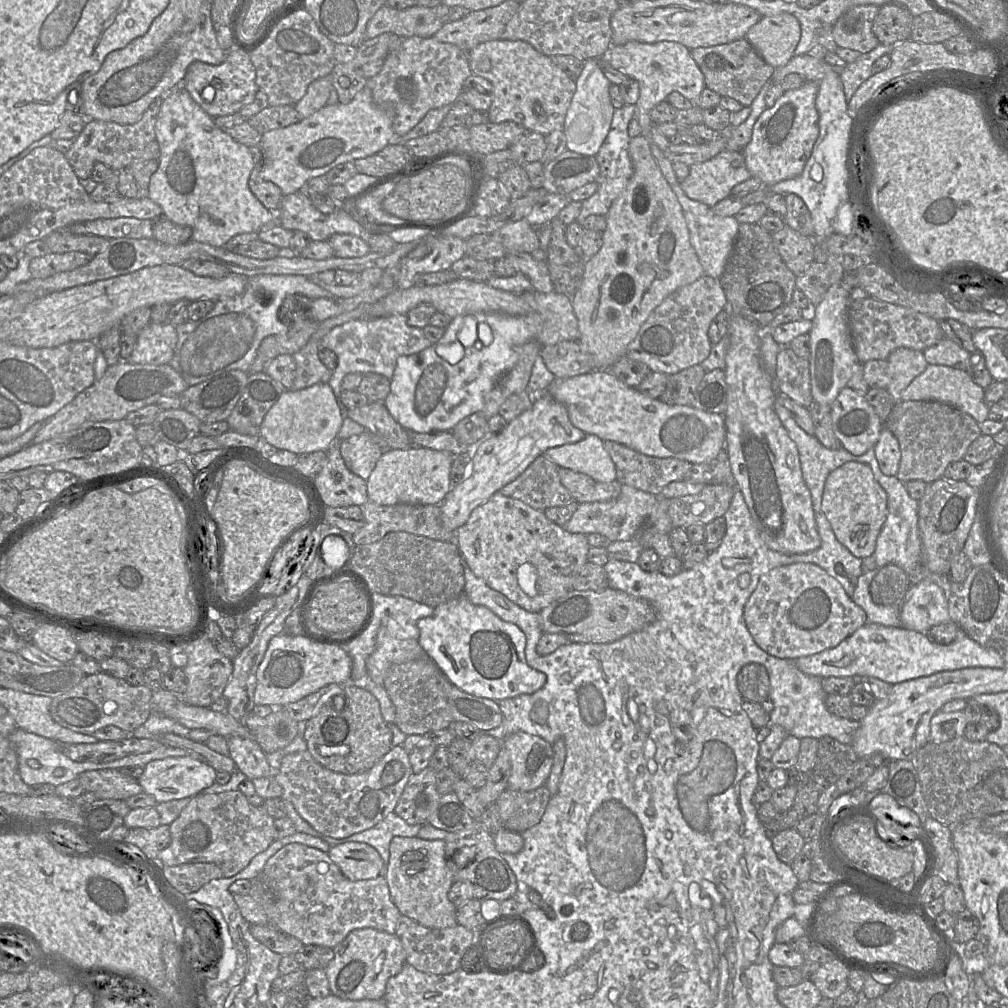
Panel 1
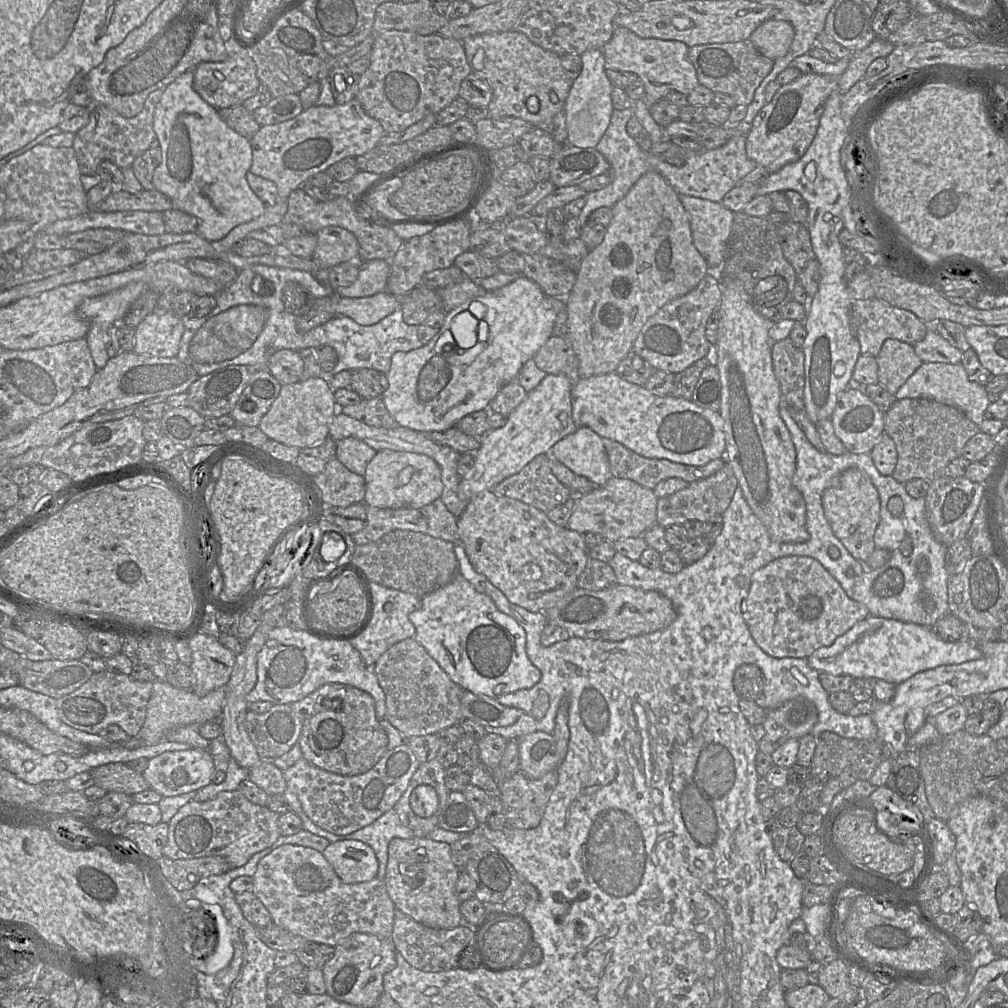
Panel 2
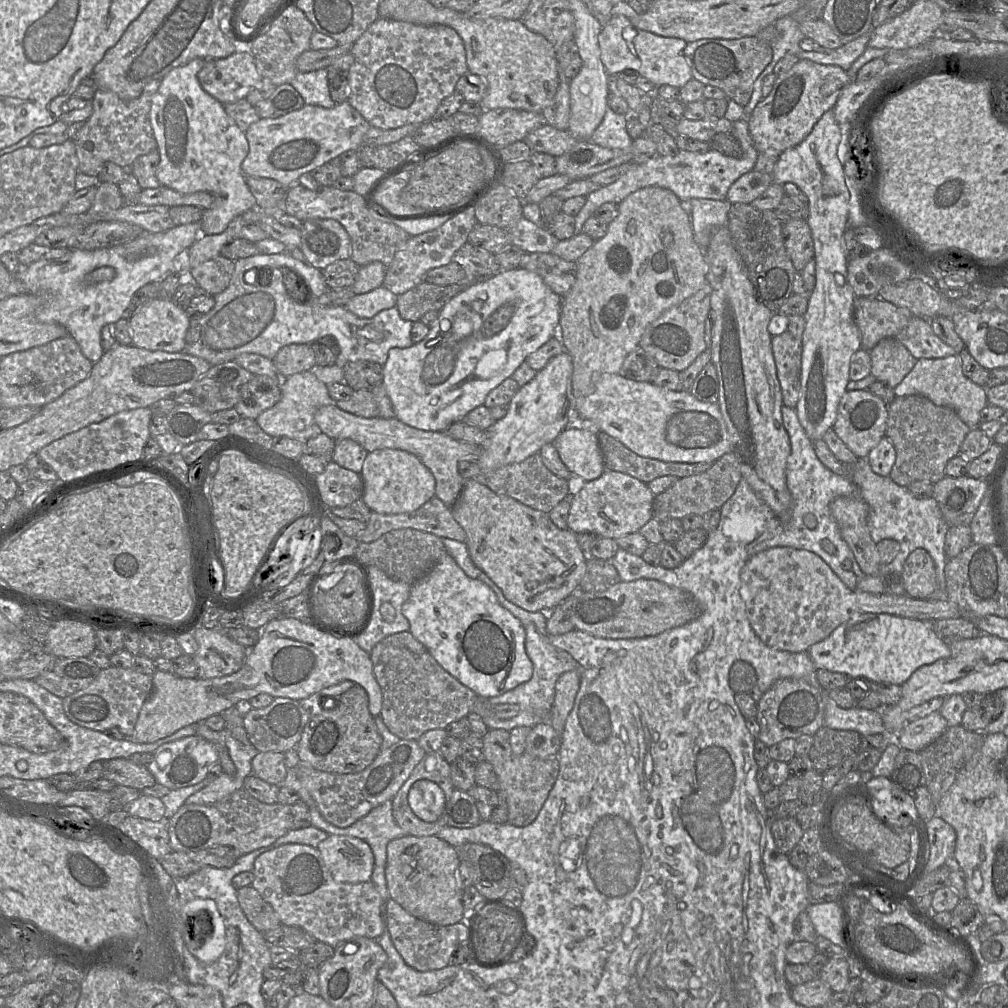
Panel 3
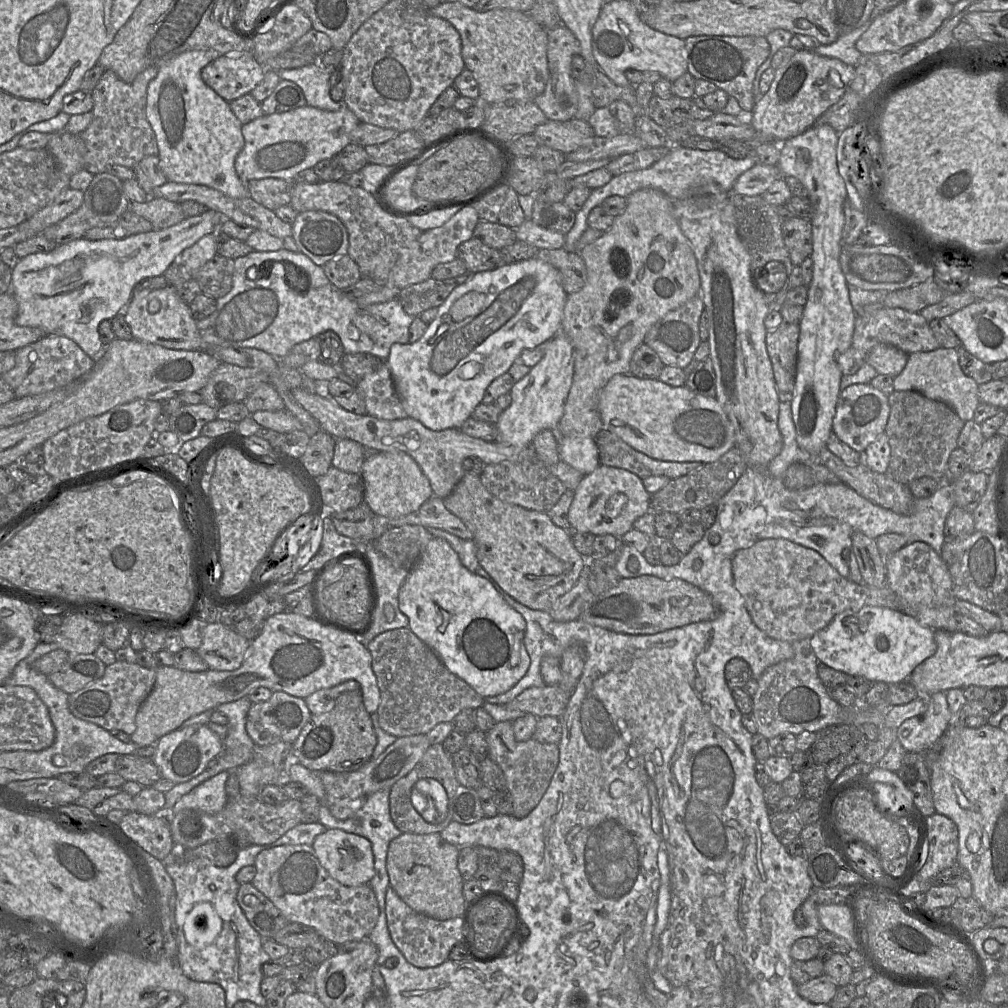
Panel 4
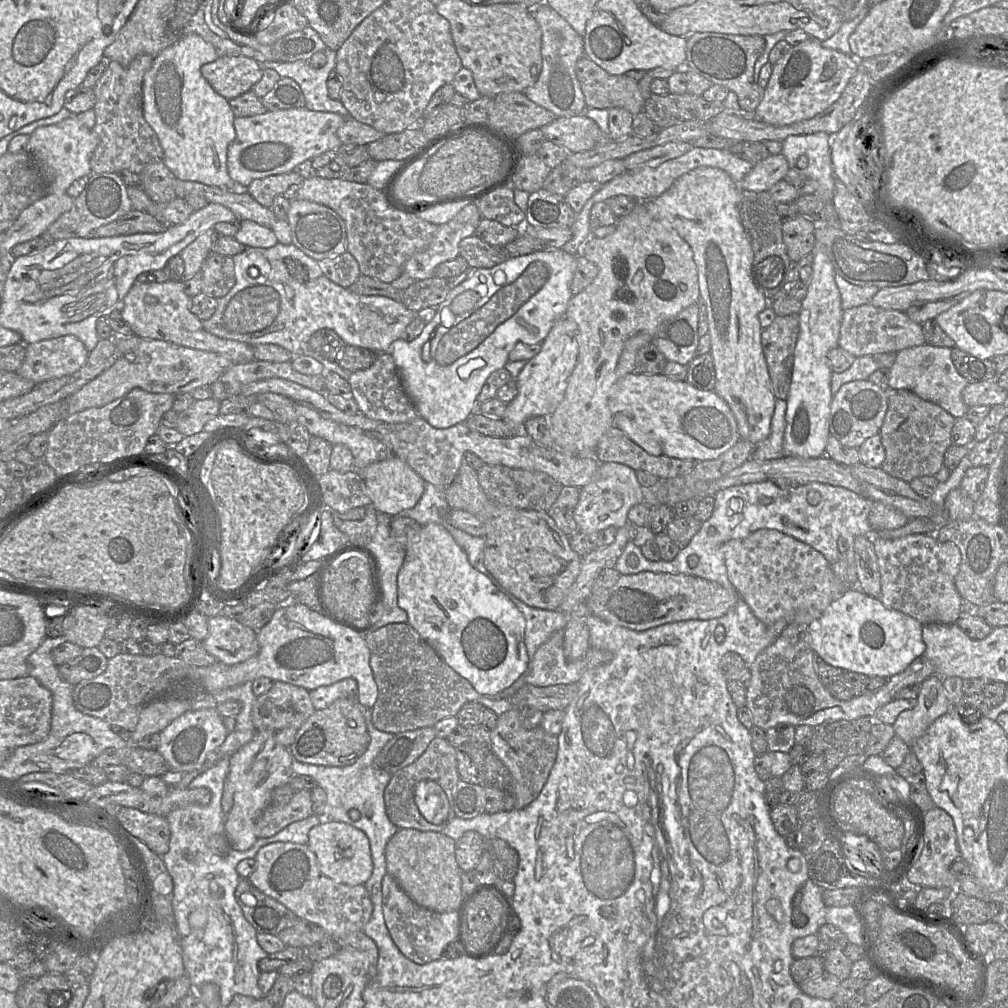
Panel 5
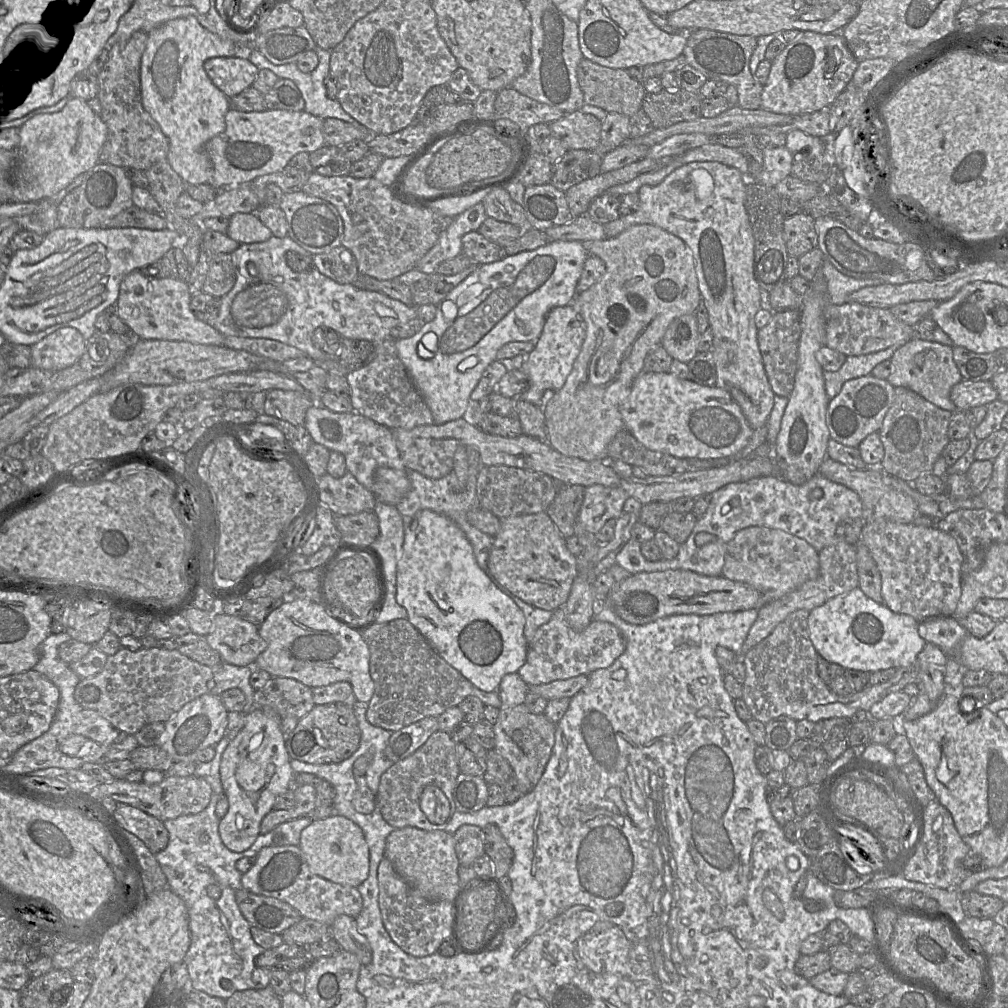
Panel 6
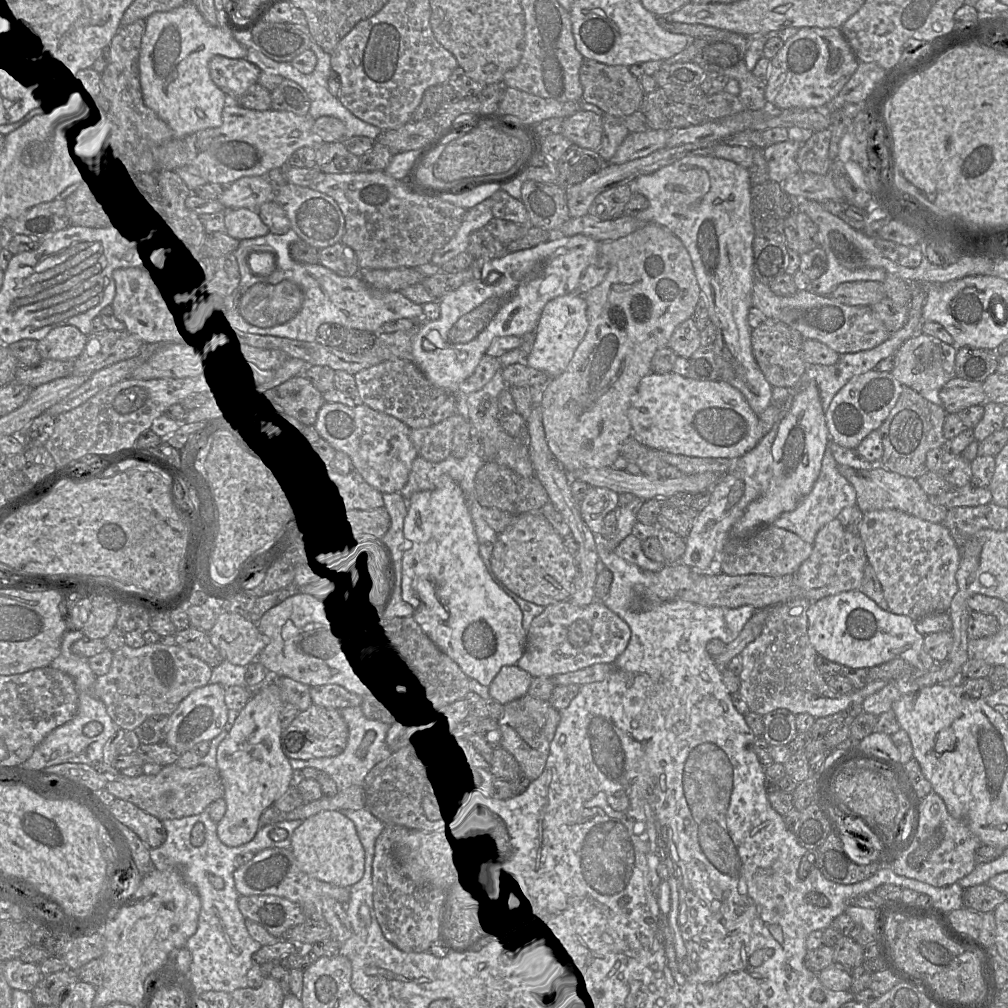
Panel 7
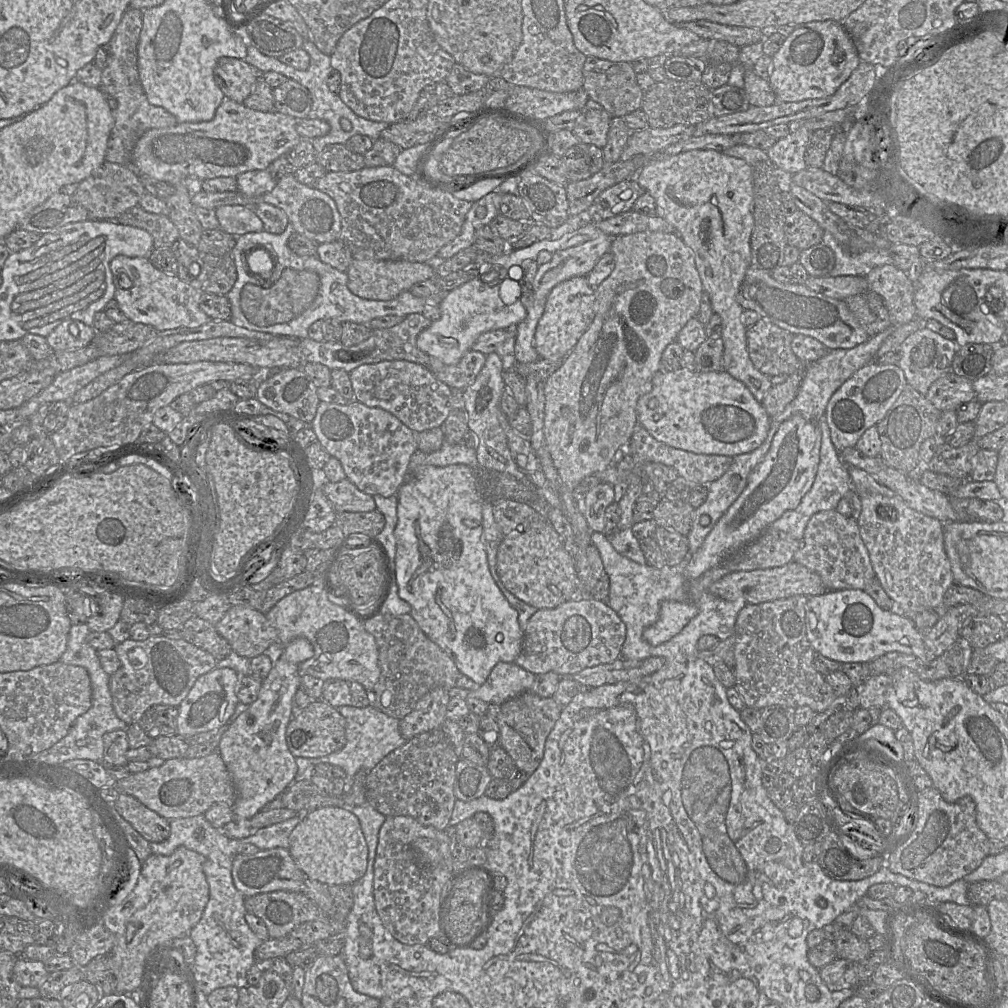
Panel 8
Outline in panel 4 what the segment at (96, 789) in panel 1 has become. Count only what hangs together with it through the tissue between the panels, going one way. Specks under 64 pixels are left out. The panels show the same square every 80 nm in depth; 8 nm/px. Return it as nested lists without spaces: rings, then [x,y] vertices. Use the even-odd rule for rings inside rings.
[[[134,754],[119,756],[115,772],[125,781],[134,781],[143,787],[150,787],[162,778],[152,758],[139,757]]]

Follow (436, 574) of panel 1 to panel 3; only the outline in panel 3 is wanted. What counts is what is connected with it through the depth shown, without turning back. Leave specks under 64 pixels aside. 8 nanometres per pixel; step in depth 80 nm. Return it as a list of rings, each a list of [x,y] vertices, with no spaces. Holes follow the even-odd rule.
[[[413,528],[392,530],[382,535],[378,540],[371,543],[359,543],[353,559],[368,571],[368,566],[376,566],[381,569],[390,579],[397,582],[413,584],[424,577],[439,561],[440,557],[447,553],[440,537]]]

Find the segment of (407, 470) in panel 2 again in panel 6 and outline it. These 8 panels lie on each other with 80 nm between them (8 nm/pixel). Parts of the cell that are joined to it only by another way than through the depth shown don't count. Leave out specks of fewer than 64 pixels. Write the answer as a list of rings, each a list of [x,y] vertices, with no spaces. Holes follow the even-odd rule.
[[[379,467],[374,472],[372,493],[378,501],[396,506],[410,487],[406,470]]]

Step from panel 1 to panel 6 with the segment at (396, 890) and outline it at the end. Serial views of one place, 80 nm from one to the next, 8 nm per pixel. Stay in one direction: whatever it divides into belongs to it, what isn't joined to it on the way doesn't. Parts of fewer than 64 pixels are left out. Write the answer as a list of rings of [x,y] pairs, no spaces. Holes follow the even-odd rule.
[[[415,827],[395,829],[386,840],[385,857],[393,865],[395,871],[420,895],[432,901],[457,901],[463,887],[460,887],[458,868],[460,862],[454,849],[453,835],[444,830],[425,831]]]

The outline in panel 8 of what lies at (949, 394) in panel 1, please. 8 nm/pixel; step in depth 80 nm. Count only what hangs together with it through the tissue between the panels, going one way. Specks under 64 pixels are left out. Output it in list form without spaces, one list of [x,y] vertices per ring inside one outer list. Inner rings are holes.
[[[922,324],[899,347],[898,366],[904,372],[908,385],[925,396],[933,382],[952,370],[952,362],[959,348],[956,342],[944,338]]]

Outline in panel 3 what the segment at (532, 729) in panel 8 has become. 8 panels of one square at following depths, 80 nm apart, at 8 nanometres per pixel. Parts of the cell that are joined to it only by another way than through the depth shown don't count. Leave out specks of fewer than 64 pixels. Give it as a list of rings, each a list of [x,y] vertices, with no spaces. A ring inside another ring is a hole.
[[[491,729],[483,736],[484,761],[489,762],[497,775],[499,781],[499,791],[503,793],[508,804],[508,823],[524,827],[531,824],[539,814],[550,790],[552,789],[559,772],[558,757],[537,758],[526,752],[514,755],[510,746],[510,733],[504,729]]]

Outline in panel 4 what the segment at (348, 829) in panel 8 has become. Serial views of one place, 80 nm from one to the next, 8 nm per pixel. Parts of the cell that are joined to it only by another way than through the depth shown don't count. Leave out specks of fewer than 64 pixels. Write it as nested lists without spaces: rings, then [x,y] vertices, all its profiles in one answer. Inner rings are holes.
[[[327,829],[315,837],[312,848],[322,865],[332,878],[344,886],[356,887],[369,884],[374,876],[374,856],[368,839],[341,829]]]

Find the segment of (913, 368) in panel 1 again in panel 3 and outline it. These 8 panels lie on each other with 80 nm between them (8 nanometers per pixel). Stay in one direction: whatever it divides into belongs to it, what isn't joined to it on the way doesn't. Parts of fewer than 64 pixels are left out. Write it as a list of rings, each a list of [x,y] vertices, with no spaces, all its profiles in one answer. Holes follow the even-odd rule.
[[[895,337],[882,339],[870,350],[871,374],[895,388],[913,369],[918,359]]]

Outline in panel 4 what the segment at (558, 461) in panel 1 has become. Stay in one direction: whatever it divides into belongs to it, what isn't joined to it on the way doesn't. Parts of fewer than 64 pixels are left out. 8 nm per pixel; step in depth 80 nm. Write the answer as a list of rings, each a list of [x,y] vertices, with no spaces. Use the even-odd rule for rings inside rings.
[[[559,437],[559,456],[584,476],[600,465],[598,448],[592,437]]]

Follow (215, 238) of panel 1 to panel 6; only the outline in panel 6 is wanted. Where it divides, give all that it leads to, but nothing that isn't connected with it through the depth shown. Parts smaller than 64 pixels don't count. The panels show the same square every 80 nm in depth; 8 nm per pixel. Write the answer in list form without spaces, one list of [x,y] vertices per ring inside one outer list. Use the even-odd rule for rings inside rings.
[[[187,16],[183,18],[176,18],[166,22],[165,24],[153,29],[148,32],[148,38],[146,42],[146,48],[142,54],[141,64],[140,64],[140,81],[141,81],[141,98],[142,105],[151,117],[158,123],[162,132],[169,140],[169,152],[167,155],[167,161],[170,164],[171,168],[175,173],[177,173],[180,178],[185,182],[186,185],[201,185],[201,184],[210,184],[211,177],[213,174],[213,165],[206,152],[205,145],[213,137],[221,134],[226,129],[225,116],[230,109],[230,99],[220,91],[208,77],[204,63],[214,57],[235,57],[237,51],[237,45],[230,41],[223,39],[207,29],[205,29],[199,21],[194,16]]]

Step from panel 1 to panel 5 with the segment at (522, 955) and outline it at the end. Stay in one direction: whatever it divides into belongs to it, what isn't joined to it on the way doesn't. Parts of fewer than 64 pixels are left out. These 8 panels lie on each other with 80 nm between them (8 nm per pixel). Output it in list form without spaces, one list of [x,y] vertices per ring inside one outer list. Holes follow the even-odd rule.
[[[487,889],[462,904],[459,938],[466,955],[485,956],[495,949],[506,932],[510,904],[495,891]]]

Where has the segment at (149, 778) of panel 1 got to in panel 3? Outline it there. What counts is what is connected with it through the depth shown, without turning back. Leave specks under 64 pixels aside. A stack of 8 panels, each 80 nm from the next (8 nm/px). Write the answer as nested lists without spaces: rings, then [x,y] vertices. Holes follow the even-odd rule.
[[[191,735],[161,745],[153,753],[152,760],[147,767],[157,783],[174,790],[198,784],[218,761],[218,751],[213,743],[199,735]]]

